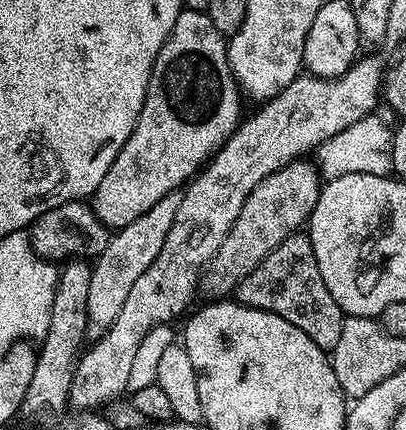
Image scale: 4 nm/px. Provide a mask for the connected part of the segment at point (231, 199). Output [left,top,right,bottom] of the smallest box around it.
[69,58,384,410]

